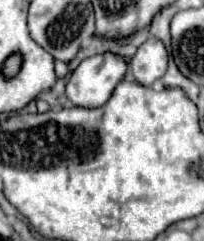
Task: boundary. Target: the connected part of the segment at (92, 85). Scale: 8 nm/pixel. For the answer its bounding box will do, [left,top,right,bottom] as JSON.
[67,52,127,108]

